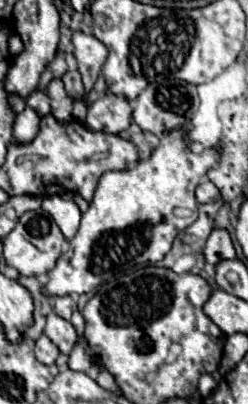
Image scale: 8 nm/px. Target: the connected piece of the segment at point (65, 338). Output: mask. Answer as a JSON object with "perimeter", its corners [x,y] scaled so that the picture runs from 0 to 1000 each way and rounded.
{"perimeter":[[[218,772],[194,777],[194,797],[185,797],[185,812],[177,812],[177,827],[185,827],[250,871],[290,866],[298,851],[306,851],[306,842],[315,842],[298,807],[290,807],[274,792],[226,782]]]}

